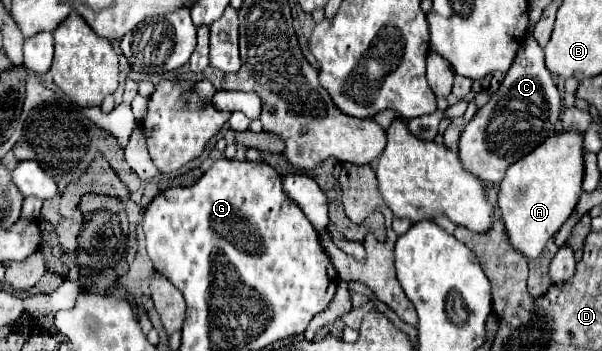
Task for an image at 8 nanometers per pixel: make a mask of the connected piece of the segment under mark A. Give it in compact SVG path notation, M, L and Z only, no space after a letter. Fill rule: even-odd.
M577 127L559 129L553 137L547 137L533 153L515 161L505 179L499 183L497 205L501 209L503 223L509 231L509 239L517 251L521 251L527 259L537 259L565 223L565 219L573 213L579 195L581 195L581 179L583 179L583 131Z

